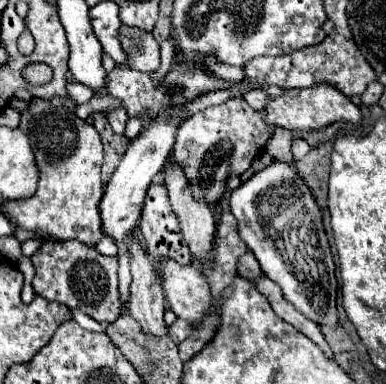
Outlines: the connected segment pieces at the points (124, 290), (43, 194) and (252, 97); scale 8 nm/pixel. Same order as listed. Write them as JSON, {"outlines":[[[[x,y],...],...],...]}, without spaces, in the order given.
{"outlines":[[[[121,253],[119,257],[119,293],[121,293],[121,311],[127,313],[125,303],[129,299],[129,283],[131,283],[131,273],[129,273],[129,257]]],[[[33,97],[29,107],[21,111],[21,129],[25,135],[29,135],[31,147],[35,151],[35,159],[41,171],[39,187],[33,197],[29,199],[19,199],[19,201],[9,201],[3,211],[9,219],[15,219],[19,227],[29,229],[41,237],[47,239],[79,239],[87,245],[95,245],[103,233],[101,233],[101,213],[99,213],[99,201],[103,197],[101,191],[101,165],[103,165],[103,143],[99,139],[99,133],[95,131],[93,125],[85,123],[75,115],[75,105],[65,103],[59,99],[37,99]]],[[[257,89],[257,91],[249,91],[249,93],[245,93],[245,95],[243,95],[243,99],[245,99],[253,109],[263,109],[263,107],[267,105],[269,95],[267,95],[265,91]]]]}

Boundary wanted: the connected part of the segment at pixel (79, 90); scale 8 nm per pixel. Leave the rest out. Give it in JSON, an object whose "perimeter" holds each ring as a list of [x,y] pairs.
{"perimeter":[[[67,83],[67,93],[75,99],[75,103],[83,103],[83,101],[89,101],[93,97],[93,93],[89,95],[89,89],[81,87],[79,83]]]}

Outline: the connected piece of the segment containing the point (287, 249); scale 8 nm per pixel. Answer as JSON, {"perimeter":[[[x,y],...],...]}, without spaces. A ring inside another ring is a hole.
{"perimeter":[[[273,161],[255,173],[229,197],[231,213],[239,221],[239,235],[253,251],[265,277],[275,281],[283,297],[317,325],[337,327],[337,279],[333,255],[321,223],[321,211],[297,175],[293,163]]]}

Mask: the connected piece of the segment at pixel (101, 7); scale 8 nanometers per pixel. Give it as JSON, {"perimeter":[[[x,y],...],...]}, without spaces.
{"perimeter":[[[103,1],[95,7],[91,7],[89,11],[89,19],[91,19],[91,27],[95,37],[99,39],[99,43],[103,45],[103,51],[117,63],[117,65],[125,65],[125,53],[119,47],[119,27],[121,27],[121,19],[119,19],[119,9],[115,7],[115,3]]]}

